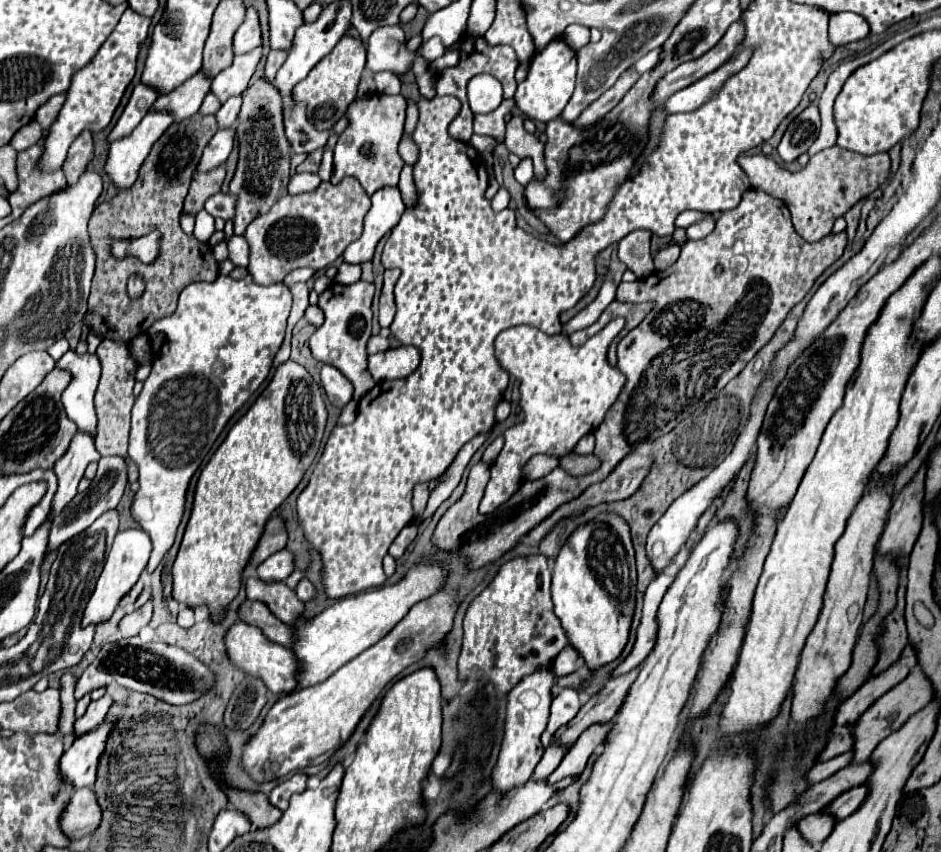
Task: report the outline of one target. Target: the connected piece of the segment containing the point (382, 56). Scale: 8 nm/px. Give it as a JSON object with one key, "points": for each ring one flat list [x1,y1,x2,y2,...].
{"points":[[379,26,365,42,367,48,367,70,403,74,409,70,415,54,407,52,405,34,401,26]]}

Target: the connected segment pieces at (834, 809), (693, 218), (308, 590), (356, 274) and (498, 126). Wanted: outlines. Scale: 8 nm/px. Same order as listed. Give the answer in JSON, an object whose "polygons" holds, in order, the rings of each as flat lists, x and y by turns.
{"polygons":[[[857,786,857,788,851,788,847,792,843,792,839,798,835,798,831,802,831,806,825,806,825,812,831,812,831,816,835,816,835,820,843,820,847,816,851,816,859,804,863,802,863,798,867,796,867,788,865,786]],[[687,210,687,212,681,212,681,216,677,218,677,228,689,228,693,222,699,222,701,218,707,218,709,214,705,214,705,212,691,212,691,210]],[[301,578,299,584,295,586,295,594,297,594,299,600,303,600,303,602,311,600,311,598,313,598,313,592,315,592,315,588,313,588,313,584,311,584,307,578]],[[342,263,338,268,335,282,343,285,353,284,361,279,362,269,360,265]],[[513,98,504,99,495,112,489,114,475,114,473,128,475,134,487,134,487,136,497,136,499,132,505,132,505,115,511,113,516,107]]]}

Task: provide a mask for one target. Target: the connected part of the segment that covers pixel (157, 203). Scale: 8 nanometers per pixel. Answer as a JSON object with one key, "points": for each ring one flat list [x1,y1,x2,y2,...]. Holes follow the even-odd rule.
{"points":[[195,114,189,120,183,120,181,124,171,124,165,134,155,142,151,154,147,156,147,160,143,162,141,170,139,170,139,178,135,180,135,184,127,190,117,192,117,196,111,202,103,202,95,208,95,212,91,214,89,220,89,236,91,236,91,246,95,248,95,276,93,276,93,284,91,284,91,296,89,296,89,312,83,318,83,324,89,326,97,336,101,338,113,338,119,342,127,342,133,340,137,334,147,332,157,320,167,318,175,312,177,308,177,296,179,292,195,282,195,280,215,280,217,278,217,260,213,258,213,252,209,248,209,244,199,242,195,236,187,236,181,226,179,226,179,216,183,210,183,200,187,196,195,166,203,154,203,148,207,146,207,142,211,140,211,136,217,132,217,122,215,116,201,116],[153,230,161,230,161,250,159,256,155,258,155,262,151,264,143,264,137,258,129,256,125,260,117,260,109,254,109,250,105,250,105,236,107,238,135,238,135,236,145,236],[131,276,141,276,145,282,145,292,137,298,131,300,127,294,127,280]]}

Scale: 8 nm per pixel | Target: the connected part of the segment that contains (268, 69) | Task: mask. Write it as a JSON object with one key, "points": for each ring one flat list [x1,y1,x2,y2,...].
{"points":[[271,48,269,50,269,54,267,54,267,64,265,64,265,78,267,80,273,80,275,78,275,72,281,68,281,64,285,62,285,56,287,56,287,52,283,52,283,50,275,50,275,48]]}

